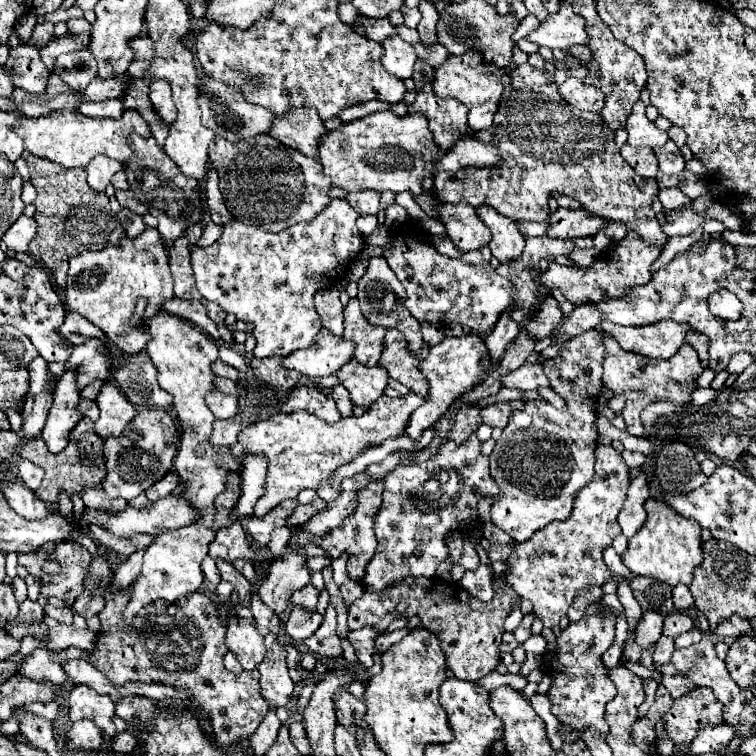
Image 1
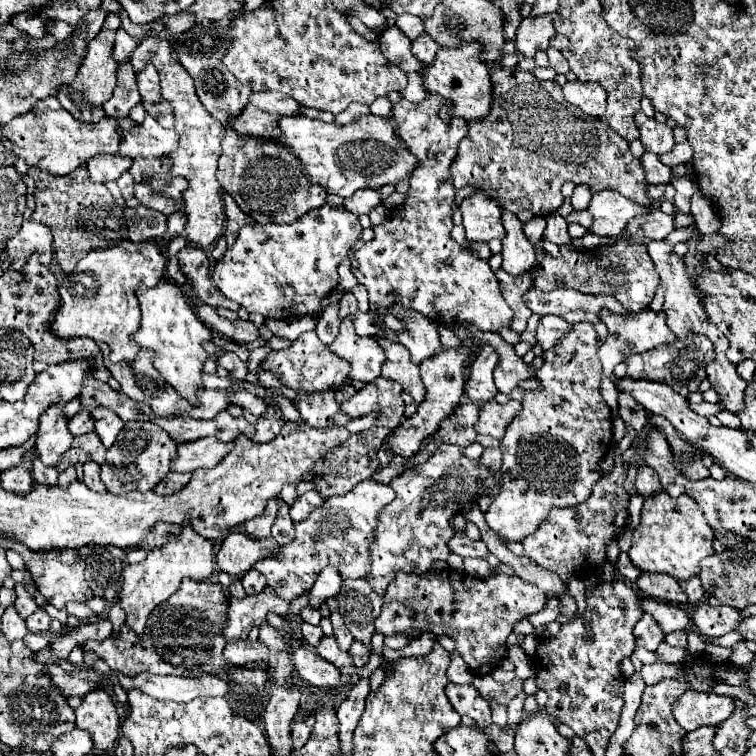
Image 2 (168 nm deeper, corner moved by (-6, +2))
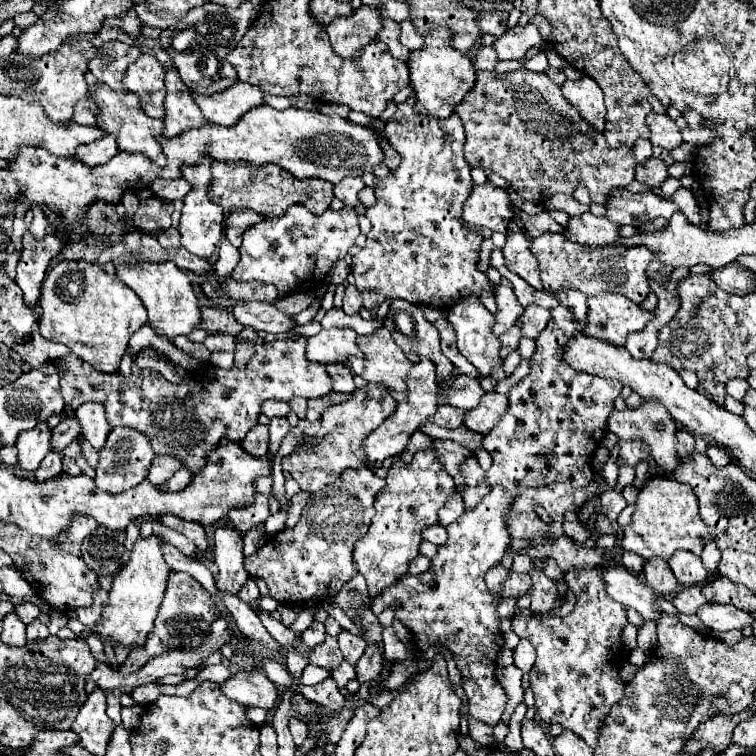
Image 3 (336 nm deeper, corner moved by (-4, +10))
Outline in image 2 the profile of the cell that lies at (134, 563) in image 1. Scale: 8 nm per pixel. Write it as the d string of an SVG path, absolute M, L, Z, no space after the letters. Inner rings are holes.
M119 603L115 604L109 611L108 619L112 623L112 635L116 636L120 632L122 624L125 623L125 614Z

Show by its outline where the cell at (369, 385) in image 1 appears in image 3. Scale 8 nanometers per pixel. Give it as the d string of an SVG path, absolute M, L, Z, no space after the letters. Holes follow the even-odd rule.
M368 384L362 390L354 390L350 400L330 406L320 416L322 428L314 436L314 438L320 438L320 442L316 442L312 450L298 450L282 458L282 470L290 472L290 476L300 484L300 490L306 490L306 492L322 490L324 486L332 484L340 476L340 472L344 472L346 468L364 466L364 450L362 450L364 438L374 428L378 428L394 410L396 410L396 400L388 394L386 388L378 384Z

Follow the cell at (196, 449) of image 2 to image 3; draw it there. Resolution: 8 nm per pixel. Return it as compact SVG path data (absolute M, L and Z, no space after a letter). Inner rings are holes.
M156 456L152 460L152 466L150 466L150 472L148 472L148 480L154 484L154 486L160 486L164 484L166 480L170 480L170 476L180 470L182 464L172 458L172 456Z

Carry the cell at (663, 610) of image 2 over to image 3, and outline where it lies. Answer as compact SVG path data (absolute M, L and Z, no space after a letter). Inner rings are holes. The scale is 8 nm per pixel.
M600 566L602 578L606 584L606 592L620 604L632 606L642 614L644 620L658 620L660 612L654 610L654 592L630 570L624 566Z

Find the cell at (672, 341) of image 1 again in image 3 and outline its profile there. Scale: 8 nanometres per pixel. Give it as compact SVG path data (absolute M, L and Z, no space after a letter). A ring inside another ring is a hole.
M598 294L588 298L588 322L582 334L624 346L626 336L644 330L652 316L620 294Z

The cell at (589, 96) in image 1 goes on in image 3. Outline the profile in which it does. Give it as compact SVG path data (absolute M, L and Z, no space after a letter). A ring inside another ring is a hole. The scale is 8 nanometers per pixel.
M582 76L576 82L566 80L566 84L562 86L562 96L572 106L578 108L584 122L588 122L594 130L600 130L600 132L604 130L604 116L606 116L604 94L590 76Z

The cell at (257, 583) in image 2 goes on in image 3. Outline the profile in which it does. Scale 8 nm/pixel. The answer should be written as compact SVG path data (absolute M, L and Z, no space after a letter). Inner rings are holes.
M250 578L250 580L242 586L242 590L238 592L238 598L240 598L242 602L246 602L246 604L256 602L258 596L260 596L260 592L258 592L258 586L256 586L256 582L254 582L252 578Z

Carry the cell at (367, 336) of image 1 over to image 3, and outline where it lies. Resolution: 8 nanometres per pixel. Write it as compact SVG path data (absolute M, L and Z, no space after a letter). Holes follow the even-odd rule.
M332 328L320 330L316 336L308 338L308 354L310 362L330 364L340 362L346 364L348 356L358 356L360 348L356 344L356 332L350 328Z

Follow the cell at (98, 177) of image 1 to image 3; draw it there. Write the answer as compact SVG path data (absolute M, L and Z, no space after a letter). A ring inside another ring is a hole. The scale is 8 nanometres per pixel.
M104 134L102 138L98 138L98 142L82 144L76 148L76 158L88 166L100 166L116 154L118 154L118 146L112 134Z

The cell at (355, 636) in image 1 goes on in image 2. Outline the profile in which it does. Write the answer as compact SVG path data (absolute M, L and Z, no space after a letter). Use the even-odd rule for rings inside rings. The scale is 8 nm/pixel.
M358 640L352 642L350 654L352 654L352 660L354 660L354 666L356 666L356 668L364 666L364 664L368 662L368 658L370 658L370 650L368 650L366 646L362 646L362 642L358 642Z

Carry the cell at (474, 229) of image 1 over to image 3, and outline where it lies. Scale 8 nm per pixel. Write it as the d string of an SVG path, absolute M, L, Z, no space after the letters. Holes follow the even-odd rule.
M490 182L474 186L464 204L464 220L470 226L486 226L492 232L506 234L510 220L514 220L508 192Z

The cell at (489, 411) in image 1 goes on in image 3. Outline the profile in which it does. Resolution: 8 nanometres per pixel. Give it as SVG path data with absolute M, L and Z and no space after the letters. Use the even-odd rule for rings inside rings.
M488 392L488 394L484 394L484 398L480 398L476 408L472 408L464 414L464 426L472 432L488 434L498 424L498 420L506 412L506 408L508 408L506 394Z

